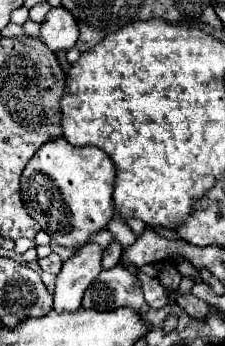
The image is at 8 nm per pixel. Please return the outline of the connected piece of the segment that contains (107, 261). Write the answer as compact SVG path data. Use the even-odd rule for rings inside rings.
M112 242L110 248L104 250L104 256L102 256L102 270L110 270L118 264L120 260L120 252L122 252L122 246L118 242Z

